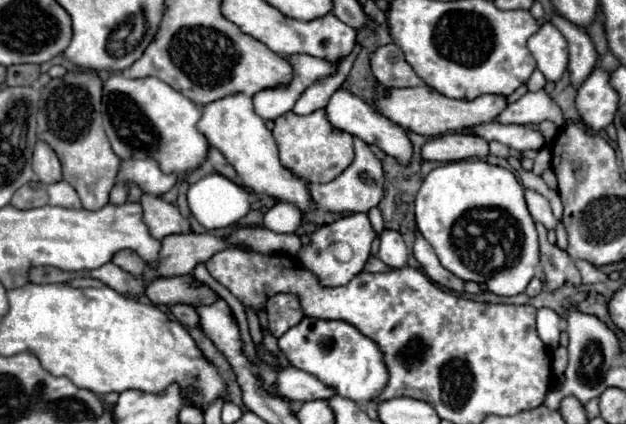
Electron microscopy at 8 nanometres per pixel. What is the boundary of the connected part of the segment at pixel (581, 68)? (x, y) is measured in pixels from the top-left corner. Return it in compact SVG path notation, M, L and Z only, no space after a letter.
M553 16L551 22L561 30L561 34L569 42L569 74L571 74L571 84L579 88L583 80L591 74L597 62L597 50L589 38L587 32L579 30L579 26L567 22L561 16Z

